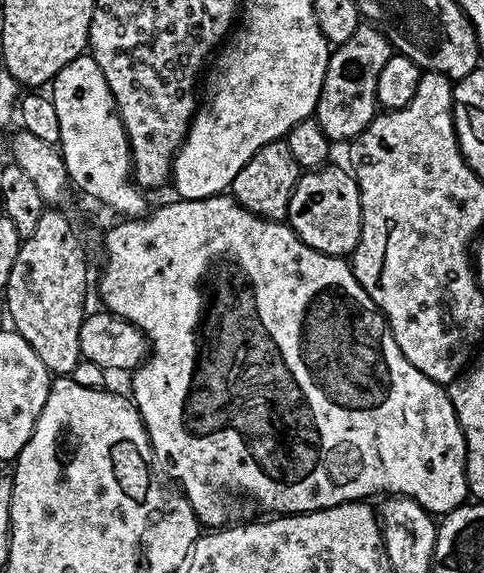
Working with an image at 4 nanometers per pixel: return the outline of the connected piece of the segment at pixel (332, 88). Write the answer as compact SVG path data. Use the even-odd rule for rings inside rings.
M361 24L350 40L339 43L329 53L326 76L322 80L322 92L314 115L314 121L322 128L329 143L351 143L376 117L378 76L382 76L382 68L386 68L386 60L390 60L393 53L385 34L371 24Z

